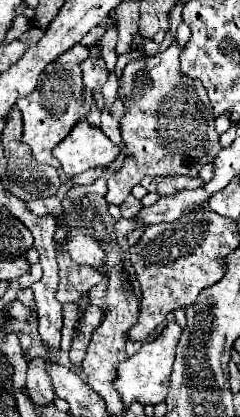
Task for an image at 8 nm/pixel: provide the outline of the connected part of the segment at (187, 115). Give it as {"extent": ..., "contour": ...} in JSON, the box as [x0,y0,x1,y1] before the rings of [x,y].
{"extent":[107,44,221,206],"contour":[[[171,44],[167,50],[155,56],[143,56],[125,66],[123,78],[119,82],[119,96],[125,100],[125,116],[121,118],[121,136],[127,146],[127,156],[121,166],[107,180],[107,204],[121,206],[123,200],[131,194],[131,188],[137,186],[145,176],[199,176],[205,164],[211,164],[221,150],[219,134],[215,132],[215,116],[211,114],[211,102],[205,94],[205,88],[199,80],[193,80],[181,72],[179,66],[181,48]]]}

